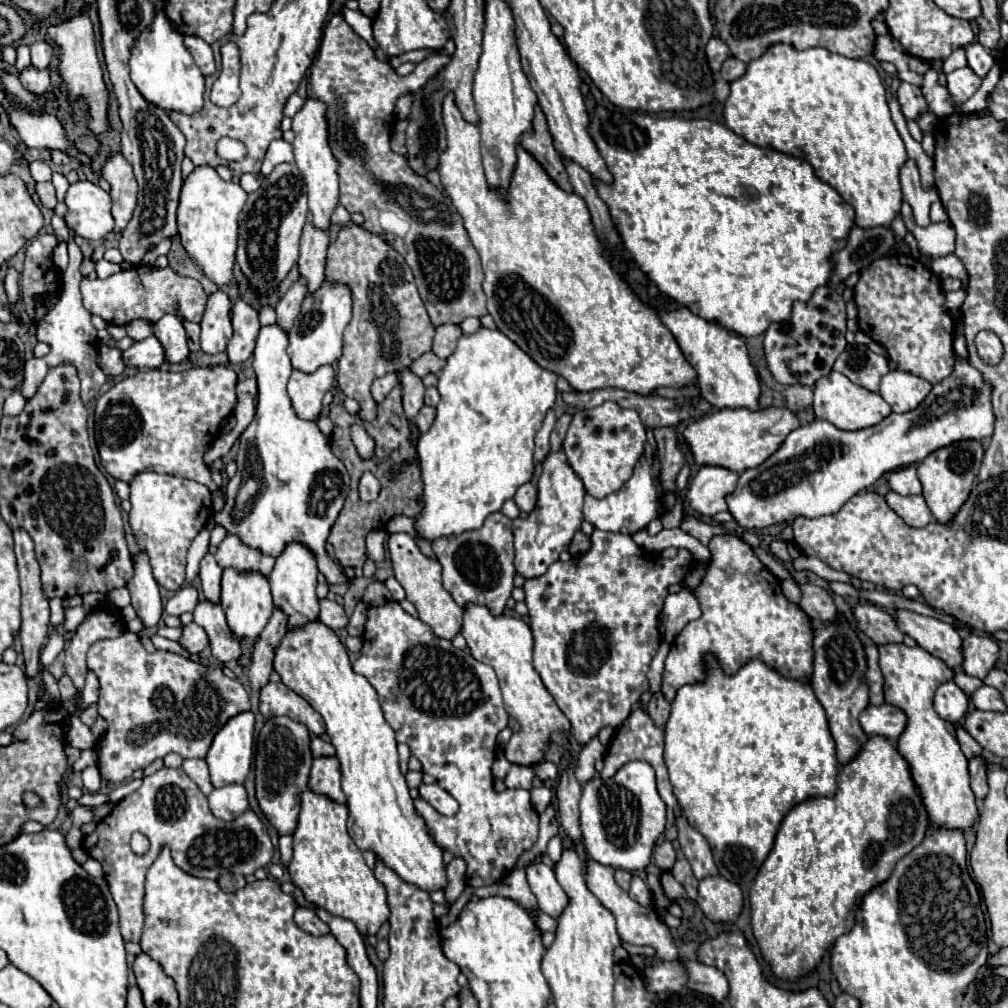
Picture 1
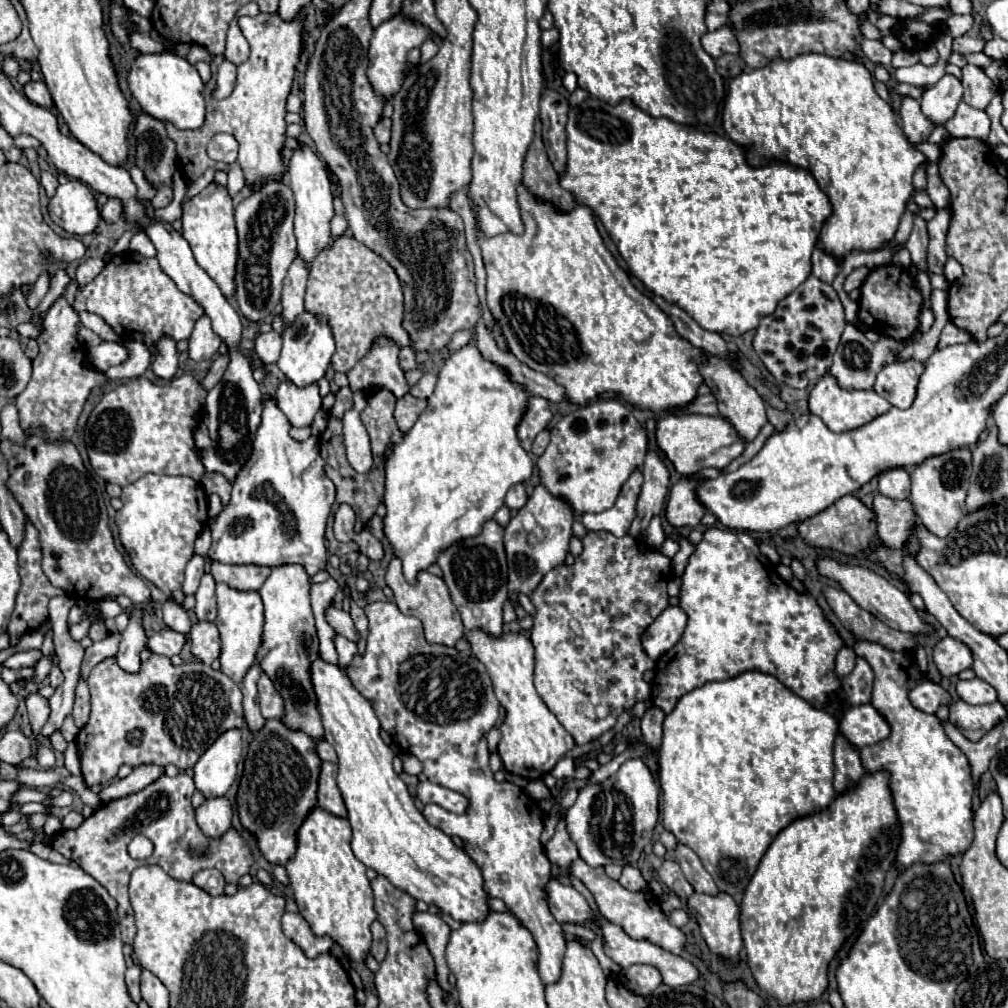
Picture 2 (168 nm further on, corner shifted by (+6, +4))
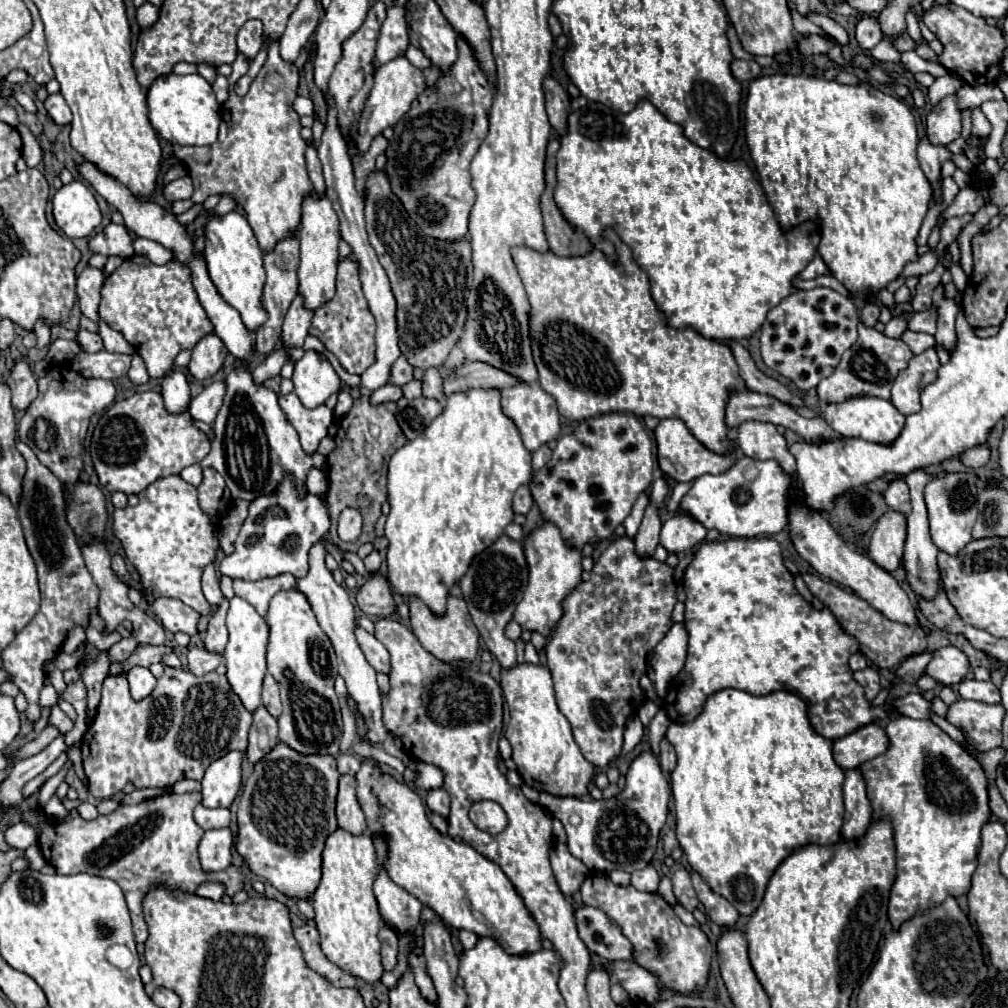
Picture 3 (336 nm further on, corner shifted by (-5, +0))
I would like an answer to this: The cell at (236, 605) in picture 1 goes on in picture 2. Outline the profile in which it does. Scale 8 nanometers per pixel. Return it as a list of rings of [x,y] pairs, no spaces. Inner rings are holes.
[[[225,582],[217,584],[217,628],[221,632],[221,672],[233,682],[241,682],[261,646],[263,632],[263,600],[255,590],[235,590]]]

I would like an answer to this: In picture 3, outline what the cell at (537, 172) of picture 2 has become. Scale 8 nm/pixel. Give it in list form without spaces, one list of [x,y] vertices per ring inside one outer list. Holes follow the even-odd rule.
[[[552,140],[548,144],[546,152],[546,190],[542,194],[542,216],[544,216],[544,230],[550,244],[550,250],[556,256],[586,256],[592,252],[588,240],[578,234],[562,216],[554,202],[554,186],[556,186],[556,152],[558,152],[558,140]]]

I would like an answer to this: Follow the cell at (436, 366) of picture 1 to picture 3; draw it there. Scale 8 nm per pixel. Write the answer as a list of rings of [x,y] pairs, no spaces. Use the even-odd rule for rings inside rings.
[[[400,356],[400,358],[392,364],[392,368],[390,368],[390,378],[388,378],[388,382],[394,384],[394,386],[404,386],[404,384],[410,382],[410,380],[412,380],[412,366],[406,362],[404,356]]]

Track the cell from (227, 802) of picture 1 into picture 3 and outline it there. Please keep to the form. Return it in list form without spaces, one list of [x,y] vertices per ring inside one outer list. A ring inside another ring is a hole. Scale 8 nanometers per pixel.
[[[220,828],[220,830],[208,830],[198,846],[200,854],[200,864],[204,872],[220,872],[230,866],[232,860],[232,846],[234,846],[234,836],[230,828]]]

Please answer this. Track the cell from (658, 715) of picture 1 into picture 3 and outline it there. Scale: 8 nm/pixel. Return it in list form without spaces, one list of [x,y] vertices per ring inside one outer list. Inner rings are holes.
[[[666,738],[660,742],[660,764],[662,764],[662,770],[668,774],[676,768],[676,752]]]

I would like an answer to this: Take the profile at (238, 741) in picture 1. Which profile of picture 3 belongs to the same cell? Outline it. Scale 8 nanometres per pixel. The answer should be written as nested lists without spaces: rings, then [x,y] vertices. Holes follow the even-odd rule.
[[[228,752],[208,766],[202,778],[202,806],[230,808],[242,784],[242,754]]]

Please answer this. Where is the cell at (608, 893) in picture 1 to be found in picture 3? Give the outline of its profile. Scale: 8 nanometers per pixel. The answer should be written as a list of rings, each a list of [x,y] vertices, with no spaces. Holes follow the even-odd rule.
[[[594,874],[584,880],[580,894],[586,906],[600,908],[620,928],[632,944],[632,960],[652,972],[664,990],[680,994],[704,990],[710,972],[712,944],[700,928],[682,924],[672,906],[658,892],[648,894],[638,892],[634,886],[616,886],[608,876]]]

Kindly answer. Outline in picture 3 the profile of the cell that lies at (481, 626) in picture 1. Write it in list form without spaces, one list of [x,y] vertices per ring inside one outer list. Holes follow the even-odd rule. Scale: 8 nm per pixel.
[[[524,662],[512,670],[502,670],[500,684],[510,708],[510,724],[504,736],[512,746],[512,760],[516,762],[524,784],[560,798],[586,796],[596,768],[582,756],[572,738],[570,722],[556,706],[550,670]]]

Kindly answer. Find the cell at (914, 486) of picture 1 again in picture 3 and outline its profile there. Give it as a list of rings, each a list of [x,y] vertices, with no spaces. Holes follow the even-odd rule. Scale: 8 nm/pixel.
[[[894,480],[888,484],[888,490],[884,492],[886,504],[902,514],[910,512],[910,494],[908,494],[908,484],[904,480]]]

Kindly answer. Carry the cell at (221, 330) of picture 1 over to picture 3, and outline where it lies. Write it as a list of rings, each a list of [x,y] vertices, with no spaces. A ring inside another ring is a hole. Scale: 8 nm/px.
[[[208,334],[192,348],[192,360],[188,364],[188,370],[196,380],[206,380],[222,368],[226,354],[228,350],[224,342],[216,334]]]

